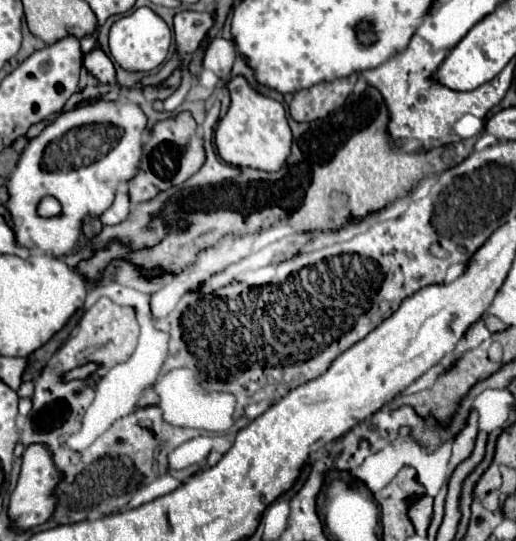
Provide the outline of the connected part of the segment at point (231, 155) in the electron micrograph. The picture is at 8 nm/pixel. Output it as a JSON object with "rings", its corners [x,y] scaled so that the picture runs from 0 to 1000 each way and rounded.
{"rings":[[[471,142],[428,146],[424,161],[428,153],[436,153],[448,172],[444,205],[432,216],[432,224],[424,224],[421,242],[417,242],[417,272],[428,294],[455,309],[490,309],[506,316],[545,312],[568,268],[564,238],[552,216],[552,198],[541,187],[494,168]]]}

